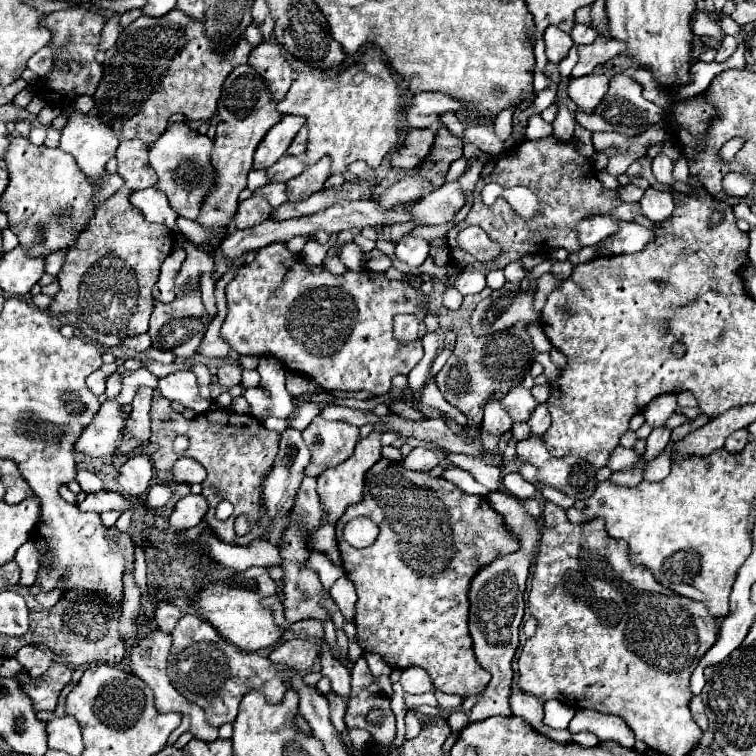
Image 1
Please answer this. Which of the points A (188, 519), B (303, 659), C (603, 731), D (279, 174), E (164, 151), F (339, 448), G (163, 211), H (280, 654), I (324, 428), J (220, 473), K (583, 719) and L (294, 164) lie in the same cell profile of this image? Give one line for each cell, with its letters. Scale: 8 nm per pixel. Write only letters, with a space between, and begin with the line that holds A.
A
B H
C K
D L
E
F I
G
J

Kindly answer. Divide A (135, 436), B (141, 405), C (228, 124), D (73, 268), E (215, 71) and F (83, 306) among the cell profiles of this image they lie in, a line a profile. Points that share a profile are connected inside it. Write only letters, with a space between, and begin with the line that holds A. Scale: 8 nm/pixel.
A B
C
D F
E

